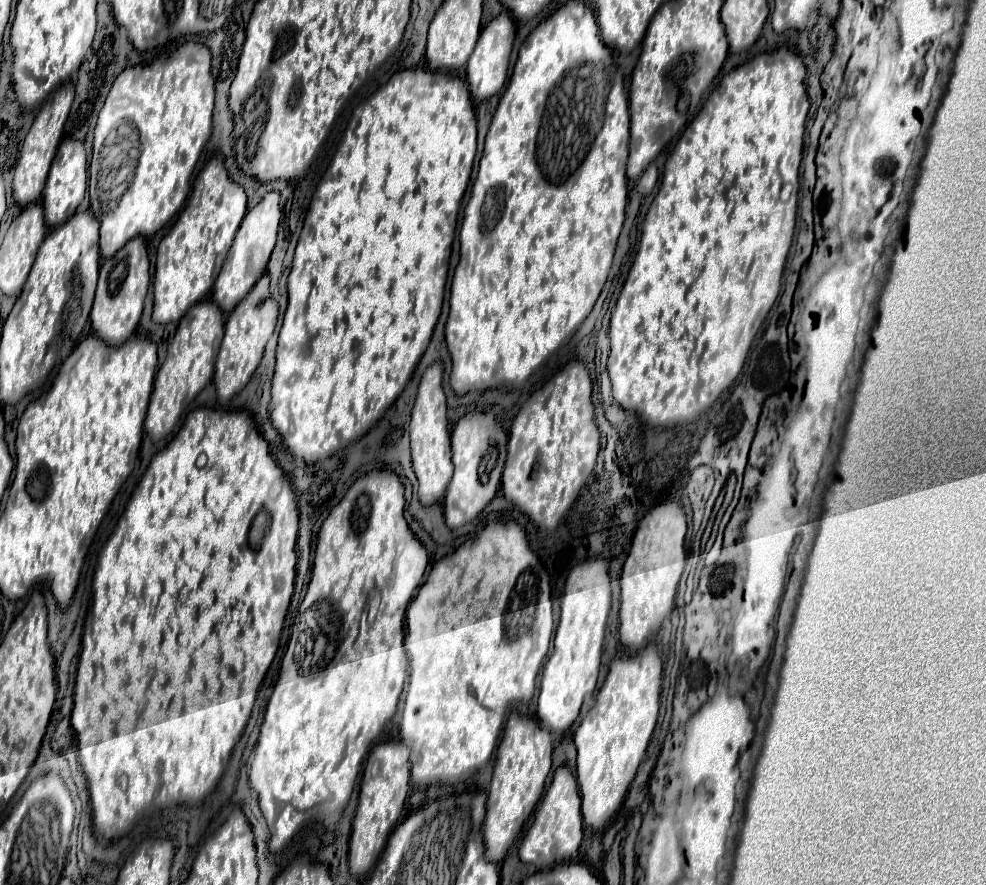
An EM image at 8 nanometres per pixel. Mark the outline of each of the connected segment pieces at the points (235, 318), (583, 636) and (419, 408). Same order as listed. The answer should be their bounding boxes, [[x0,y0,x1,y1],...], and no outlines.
[[214,275,278,403],[538,559,610,733],[410,363,454,507]]

